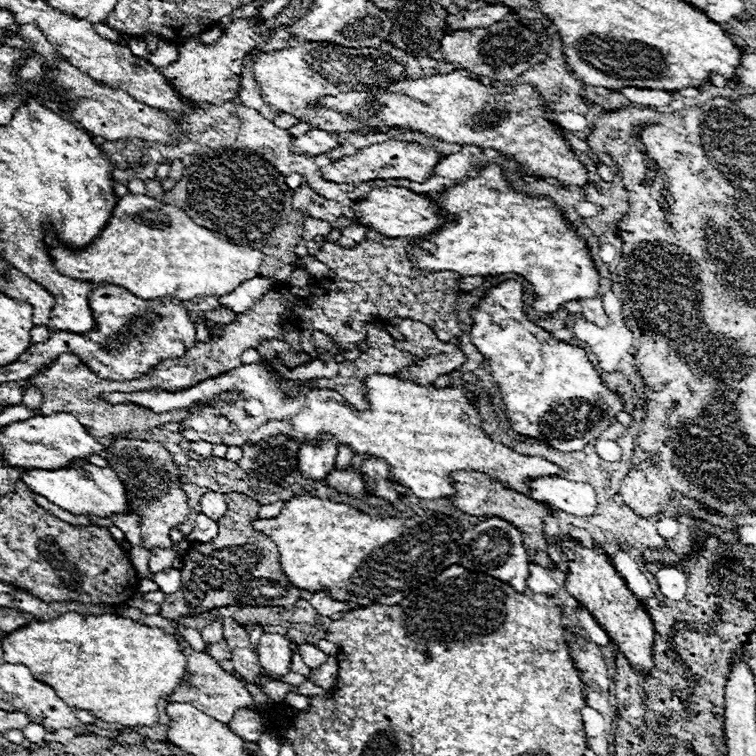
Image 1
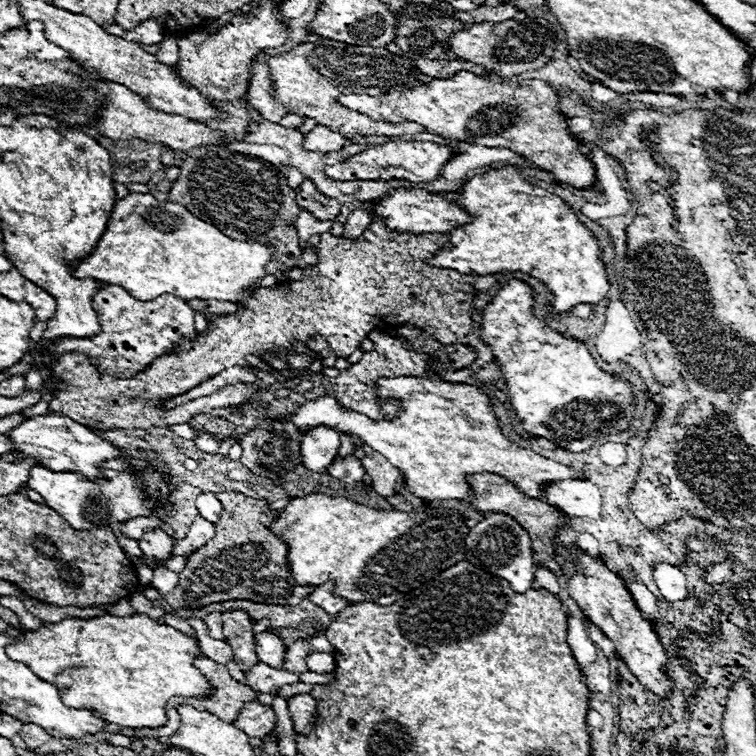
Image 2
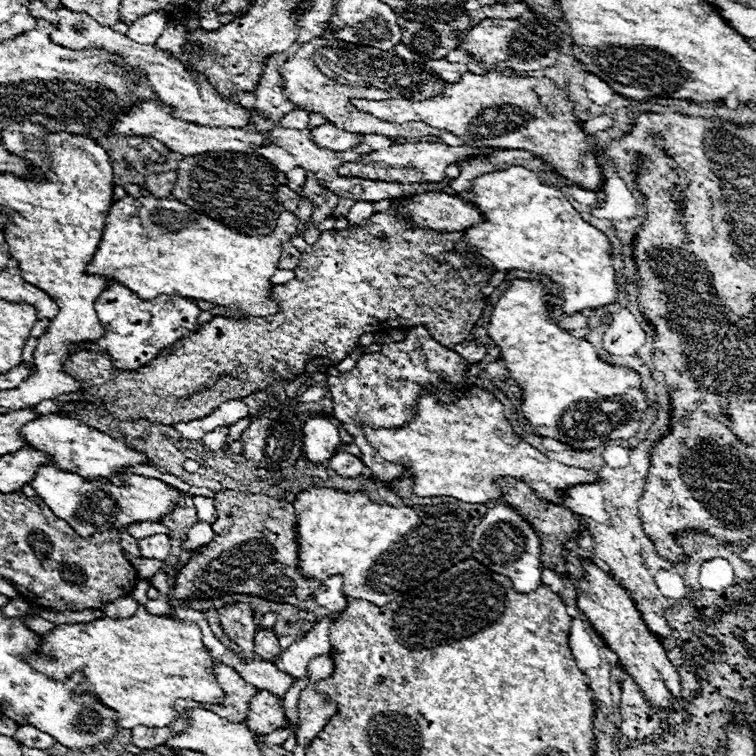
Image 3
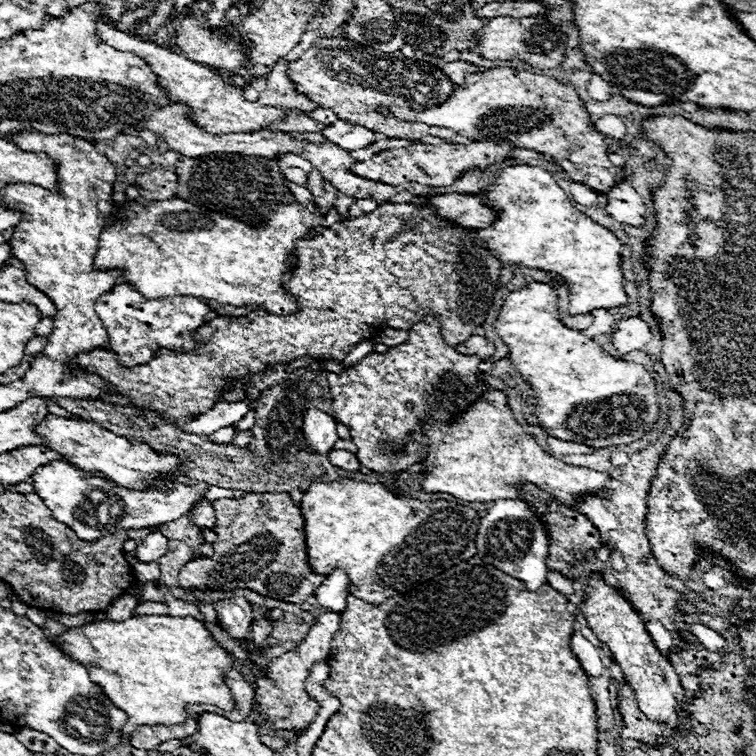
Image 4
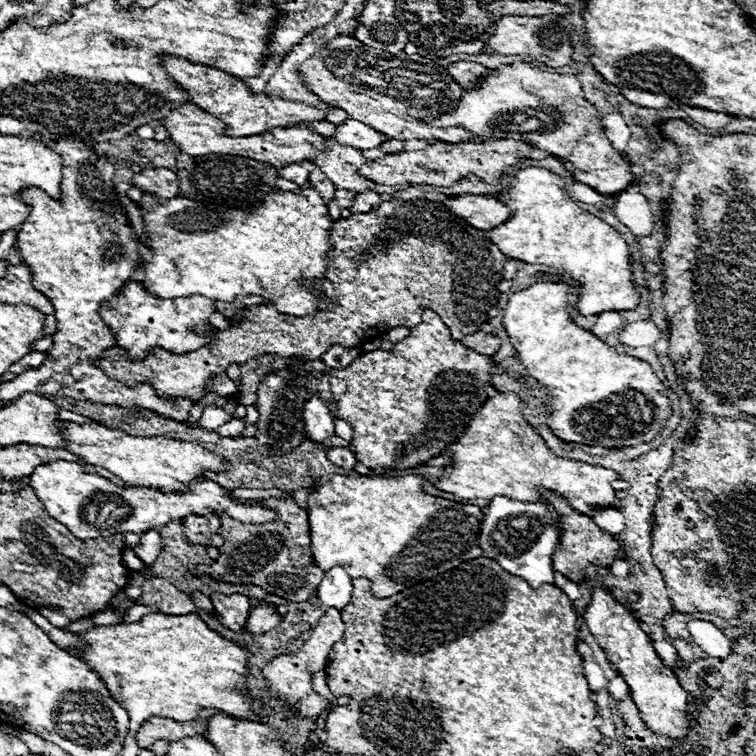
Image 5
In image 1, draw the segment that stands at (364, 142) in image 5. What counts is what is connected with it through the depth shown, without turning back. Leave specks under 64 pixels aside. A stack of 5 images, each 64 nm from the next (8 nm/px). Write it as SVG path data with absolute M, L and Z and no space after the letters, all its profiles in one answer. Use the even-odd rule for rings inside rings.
M312 128L310 132L306 132L304 136L294 140L294 152L298 154L326 154L330 150L334 150L336 146L340 146L338 138L326 130L318 130Z

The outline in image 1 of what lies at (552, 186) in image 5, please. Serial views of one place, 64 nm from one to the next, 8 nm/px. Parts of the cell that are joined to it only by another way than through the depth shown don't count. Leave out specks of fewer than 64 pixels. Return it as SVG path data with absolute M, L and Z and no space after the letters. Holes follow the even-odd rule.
M488 166L474 178L466 178L450 190L438 194L440 208L444 212L456 214L456 222L446 222L444 228L426 234L420 246L408 250L410 260L426 270L450 270L460 276L488 276L514 272L524 276L536 290L534 308L540 312L558 312L570 300L596 298L600 292L600 274L590 256L586 240L576 232L576 228L562 216L558 206L548 196L528 196L514 190L512 182L506 178L500 166Z

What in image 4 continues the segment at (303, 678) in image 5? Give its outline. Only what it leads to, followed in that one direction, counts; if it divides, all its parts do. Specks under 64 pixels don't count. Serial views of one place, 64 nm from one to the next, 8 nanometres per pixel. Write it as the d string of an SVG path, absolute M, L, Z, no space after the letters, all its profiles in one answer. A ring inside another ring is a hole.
M324 612L316 620L316 624L310 628L308 636L302 640L300 646L296 646L294 650L278 656L278 658L272 658L268 662L264 676L260 676L256 682L256 698L254 700L260 704L260 710L266 714L272 730L278 730L278 728L304 730L316 718L316 714L318 714L316 710L320 710L320 704L306 694L304 684L306 684L306 678L310 676L310 668L318 662L328 660L330 642L338 634L338 630L340 630L340 614Z

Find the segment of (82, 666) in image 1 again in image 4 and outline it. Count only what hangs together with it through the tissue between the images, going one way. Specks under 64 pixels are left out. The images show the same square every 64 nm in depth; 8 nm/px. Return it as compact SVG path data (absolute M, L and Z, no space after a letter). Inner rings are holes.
M136 616L124 622L92 622L80 628L70 628L60 634L56 646L72 656L76 662L82 662L90 678L102 686L104 694L128 714L126 734L132 734L142 724L184 724L188 720L188 704L212 704L222 710L238 710L230 688L226 686L226 670L236 666L236 660L226 652L206 630L206 626L196 618L178 618L178 616Z

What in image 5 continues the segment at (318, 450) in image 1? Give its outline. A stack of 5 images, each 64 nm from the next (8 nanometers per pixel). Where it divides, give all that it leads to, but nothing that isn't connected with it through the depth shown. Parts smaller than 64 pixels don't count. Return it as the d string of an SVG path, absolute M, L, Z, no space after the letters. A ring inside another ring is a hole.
M318 394L306 400L304 424L306 424L306 434L310 436L310 440L320 444L324 444L324 440L334 434L334 416Z

